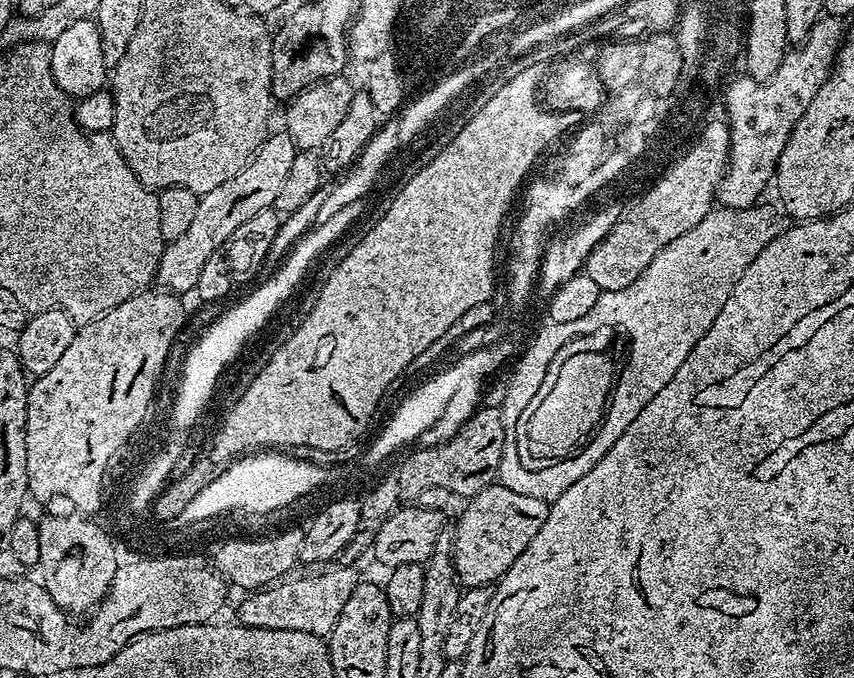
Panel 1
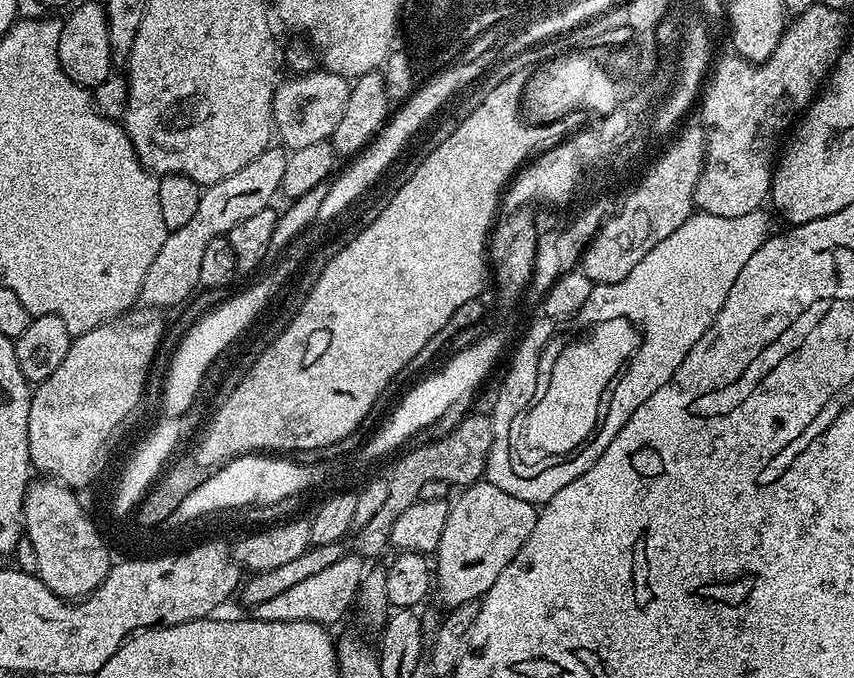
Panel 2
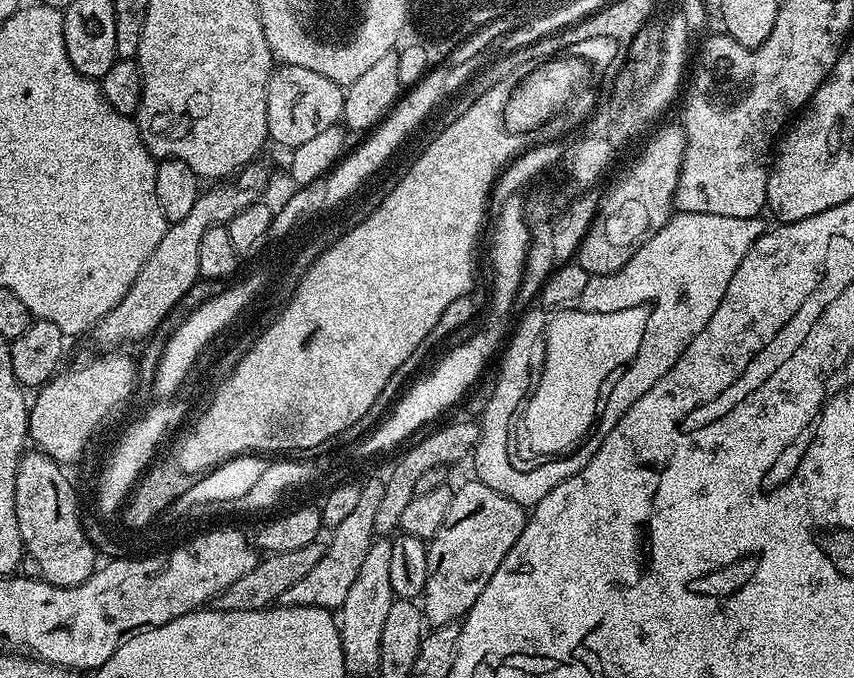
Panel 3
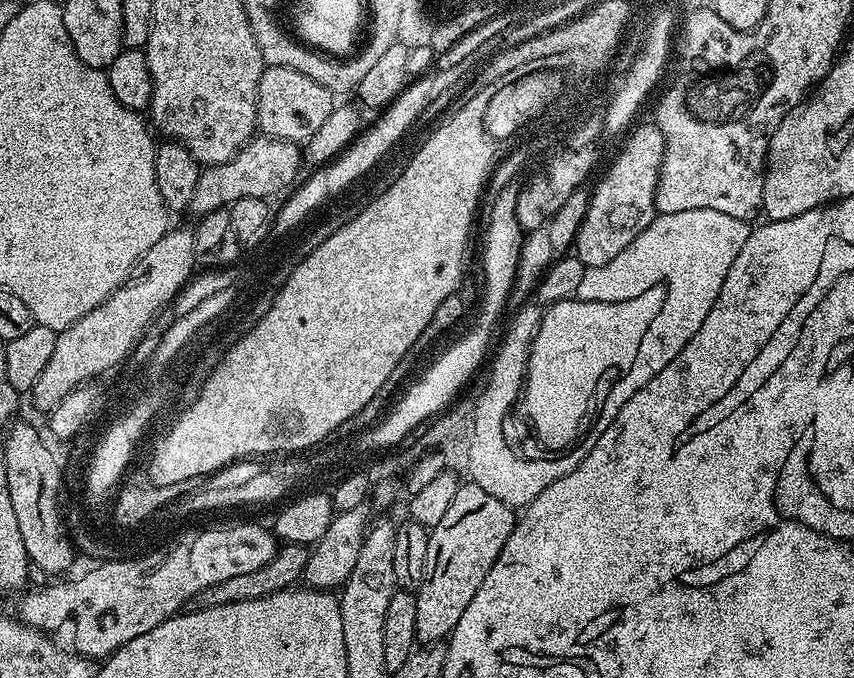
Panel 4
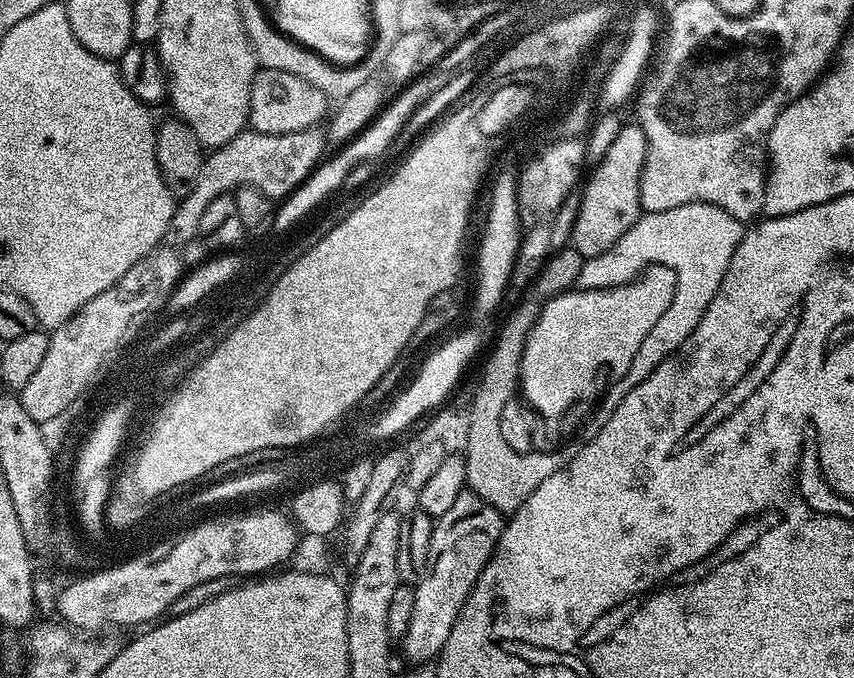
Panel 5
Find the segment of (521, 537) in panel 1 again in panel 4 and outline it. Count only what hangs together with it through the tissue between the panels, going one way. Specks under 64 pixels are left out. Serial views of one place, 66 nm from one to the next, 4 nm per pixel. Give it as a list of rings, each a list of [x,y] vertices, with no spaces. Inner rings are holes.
[[[461,483],[458,494],[450,501],[442,522],[431,528],[426,546],[424,583],[415,593],[417,598],[416,639],[421,645],[431,645],[451,636],[458,618],[478,594],[478,586],[486,582],[490,566],[502,554],[506,538],[514,530],[518,516],[506,502],[498,502],[494,494],[486,494],[482,486]]]

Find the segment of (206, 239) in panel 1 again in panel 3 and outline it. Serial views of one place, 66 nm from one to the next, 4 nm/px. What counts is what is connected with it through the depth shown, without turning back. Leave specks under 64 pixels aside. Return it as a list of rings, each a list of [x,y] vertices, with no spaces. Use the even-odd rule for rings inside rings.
[[[253,162],[247,168],[241,168],[238,175],[231,182],[212,186],[209,190],[201,191],[198,202],[194,202],[194,210],[182,218],[182,222],[169,224],[168,233],[158,242],[154,254],[146,258],[146,266],[138,270],[138,278],[130,286],[126,298],[110,314],[106,314],[96,323],[94,337],[104,350],[120,350],[131,340],[144,342],[160,322],[180,302],[196,282],[201,279],[198,266],[198,248],[202,236],[216,225],[227,225],[246,206],[257,203],[260,196],[268,188],[268,172],[260,165]]]

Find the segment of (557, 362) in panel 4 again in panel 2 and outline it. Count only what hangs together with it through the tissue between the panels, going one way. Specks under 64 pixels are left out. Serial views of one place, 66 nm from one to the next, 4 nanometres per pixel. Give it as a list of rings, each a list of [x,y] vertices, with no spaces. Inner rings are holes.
[[[609,322],[608,326],[593,325],[594,334],[590,334],[590,340],[579,344],[574,338],[568,340],[564,349],[559,349],[562,358],[560,366],[555,370],[555,379],[552,379],[552,388],[532,412],[532,424],[534,416],[540,418],[540,426],[562,426],[568,428],[568,440],[580,442],[582,436],[588,432],[588,428],[594,422],[594,412],[598,404],[598,394],[608,380],[608,376],[614,372],[614,368],[620,364],[620,360],[632,350],[634,346],[634,332],[626,328],[622,322]]]

